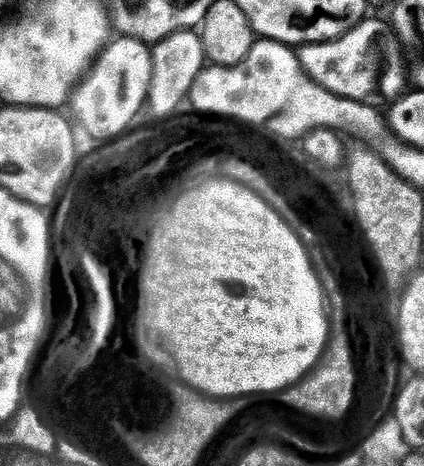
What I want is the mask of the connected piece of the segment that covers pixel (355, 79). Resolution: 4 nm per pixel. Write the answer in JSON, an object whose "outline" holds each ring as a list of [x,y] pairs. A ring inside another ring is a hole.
{"outline":[[[367,18],[340,38],[319,44],[303,44],[297,49],[298,60],[305,72],[324,86],[324,90],[345,99],[369,101],[369,96],[381,84],[386,92],[401,93],[407,87],[406,60],[401,50],[394,48],[395,29],[387,21],[386,24],[382,20]]]}

